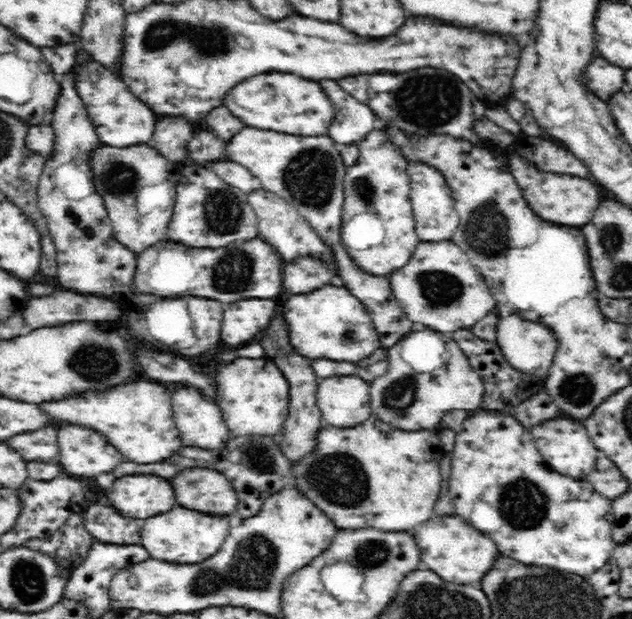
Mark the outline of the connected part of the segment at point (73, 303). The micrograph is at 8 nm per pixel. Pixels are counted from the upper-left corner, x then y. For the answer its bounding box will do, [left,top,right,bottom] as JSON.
[23,290,123,329]

